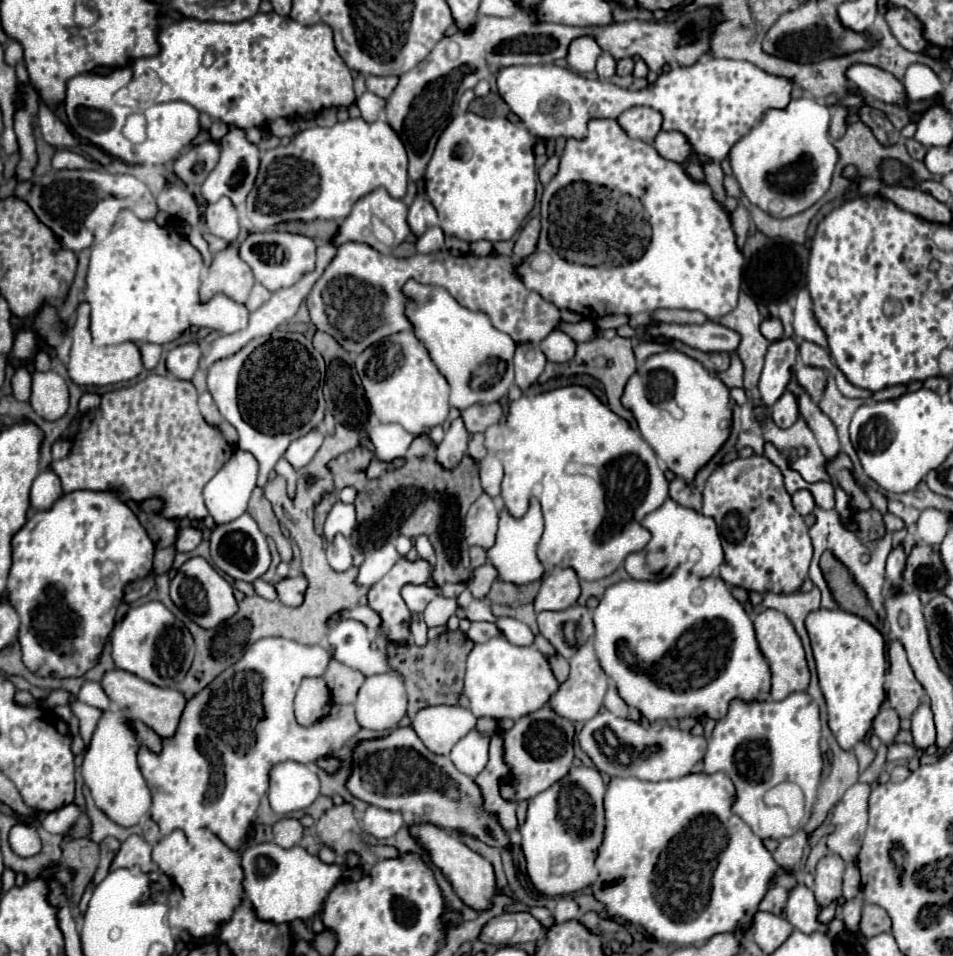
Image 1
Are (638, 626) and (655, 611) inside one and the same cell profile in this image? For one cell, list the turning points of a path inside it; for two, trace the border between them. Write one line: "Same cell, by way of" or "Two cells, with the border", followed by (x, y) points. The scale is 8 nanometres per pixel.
Same cell, by way of (646, 617)

